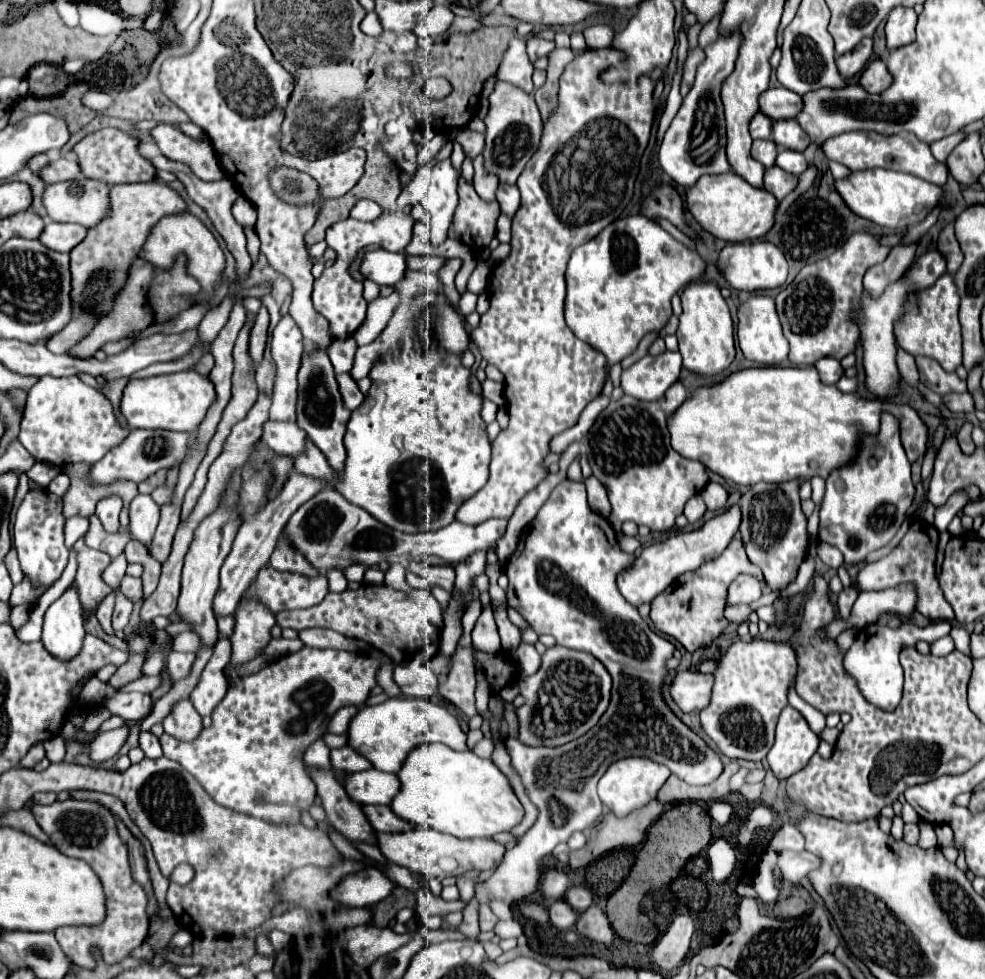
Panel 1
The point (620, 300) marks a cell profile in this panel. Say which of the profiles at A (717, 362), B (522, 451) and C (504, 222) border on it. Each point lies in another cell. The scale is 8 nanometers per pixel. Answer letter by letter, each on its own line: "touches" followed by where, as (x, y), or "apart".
A: touches (689, 284)
B: touches (566, 293)
C: apart

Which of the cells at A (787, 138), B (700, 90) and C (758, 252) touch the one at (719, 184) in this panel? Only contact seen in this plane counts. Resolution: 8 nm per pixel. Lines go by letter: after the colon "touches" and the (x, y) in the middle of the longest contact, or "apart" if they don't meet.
A: apart
B: touches (707, 174)
C: touches (744, 241)

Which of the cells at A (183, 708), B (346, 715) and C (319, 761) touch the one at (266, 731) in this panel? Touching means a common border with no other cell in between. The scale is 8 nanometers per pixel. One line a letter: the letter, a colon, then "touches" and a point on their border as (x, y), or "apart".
A: touches (179, 738)
B: touches (338, 710)
C: touches (304, 753)

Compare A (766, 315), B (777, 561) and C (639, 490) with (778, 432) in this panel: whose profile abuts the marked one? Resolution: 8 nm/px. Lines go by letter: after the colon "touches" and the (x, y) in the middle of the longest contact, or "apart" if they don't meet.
A: touches (771, 365)
B: touches (774, 482)
C: touches (670, 439)

